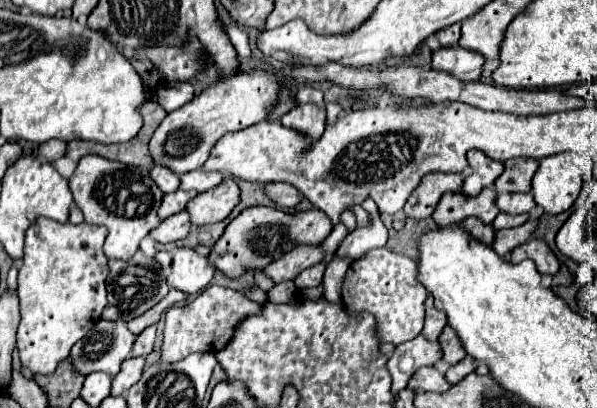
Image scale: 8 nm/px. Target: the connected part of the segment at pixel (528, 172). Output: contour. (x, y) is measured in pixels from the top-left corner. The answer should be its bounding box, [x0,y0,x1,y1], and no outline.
[496,159,538,193]

